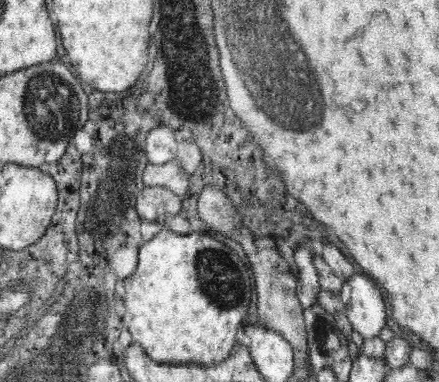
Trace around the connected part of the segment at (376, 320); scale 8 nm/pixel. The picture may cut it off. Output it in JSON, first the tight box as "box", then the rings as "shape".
{"box":[339,273,386,341],"shape":[[[362,273],[347,278],[339,291],[352,330],[360,333],[364,341],[378,339],[386,324],[386,308],[380,293],[375,281]]]}

